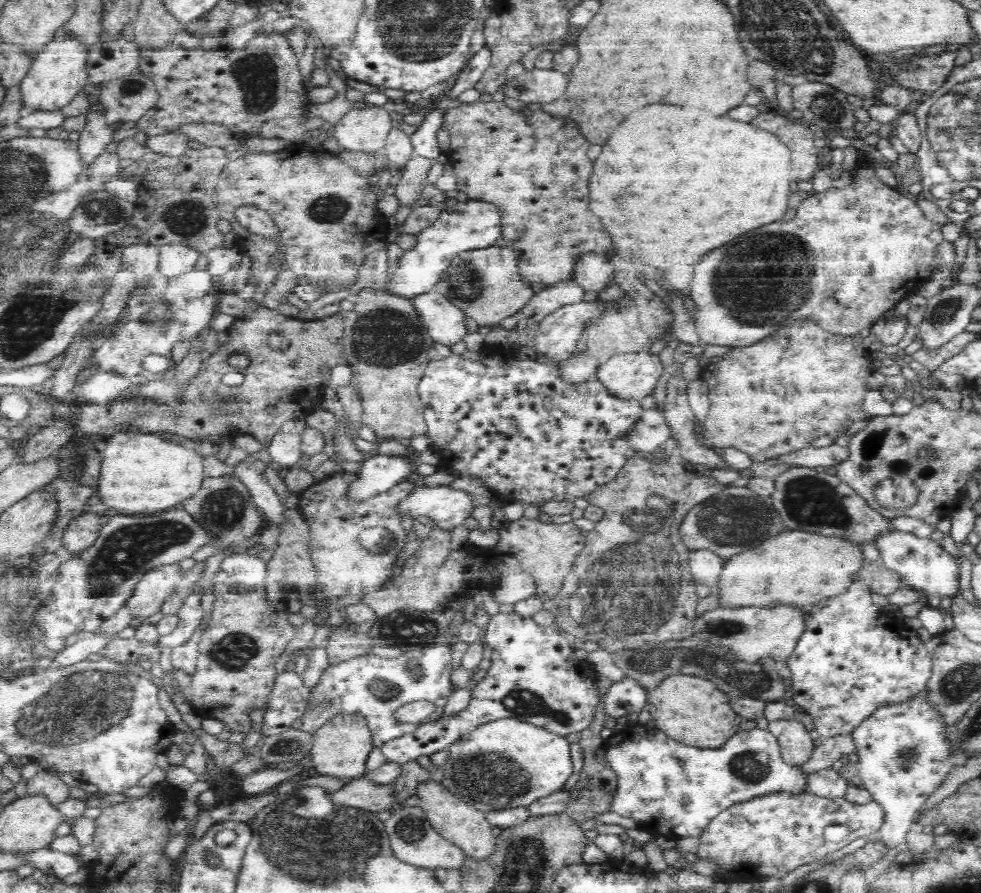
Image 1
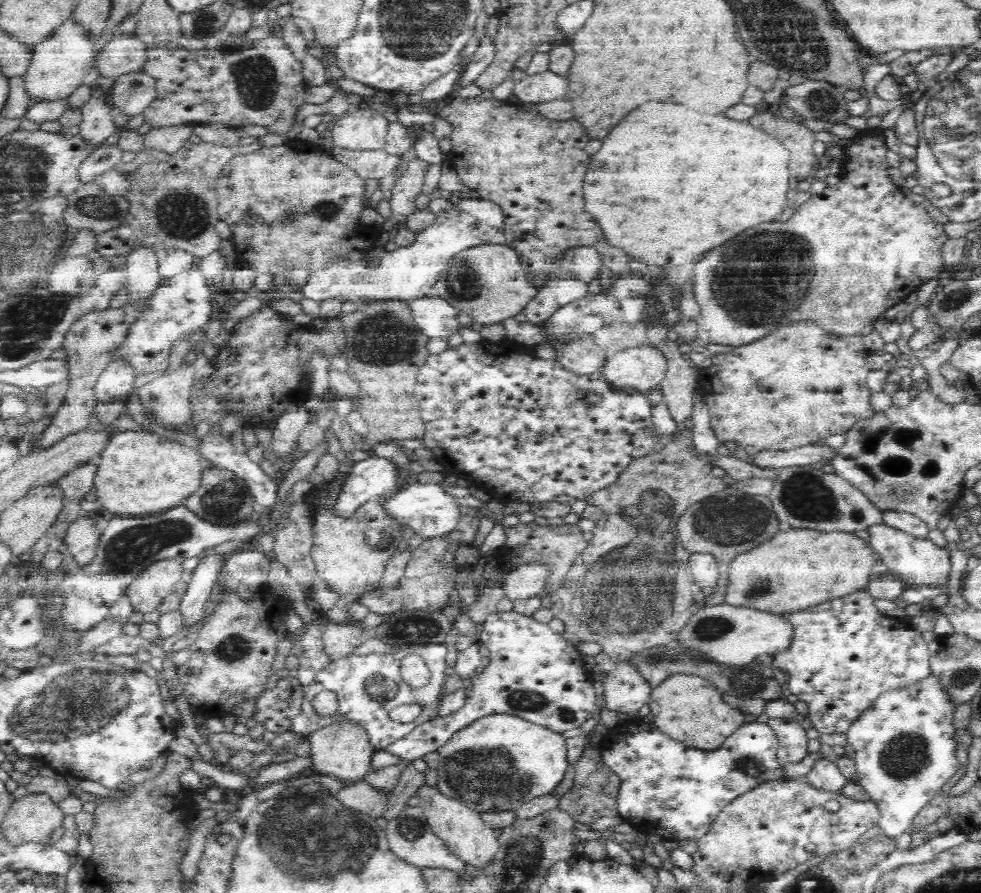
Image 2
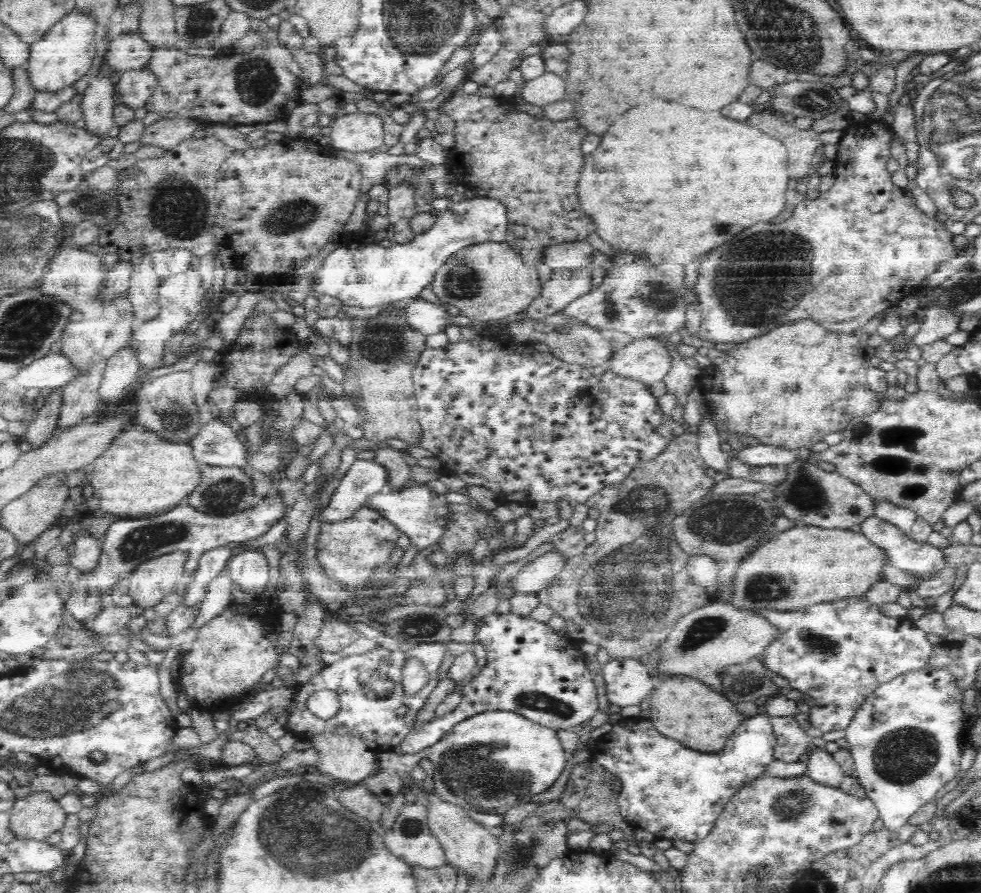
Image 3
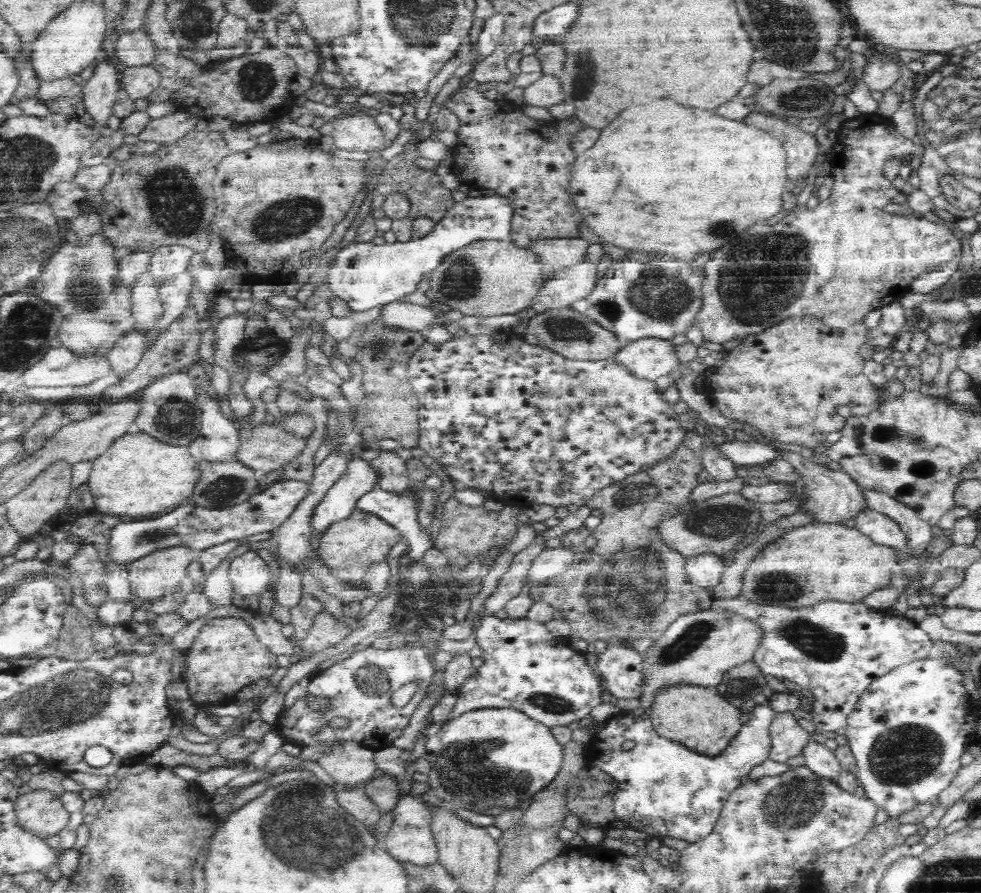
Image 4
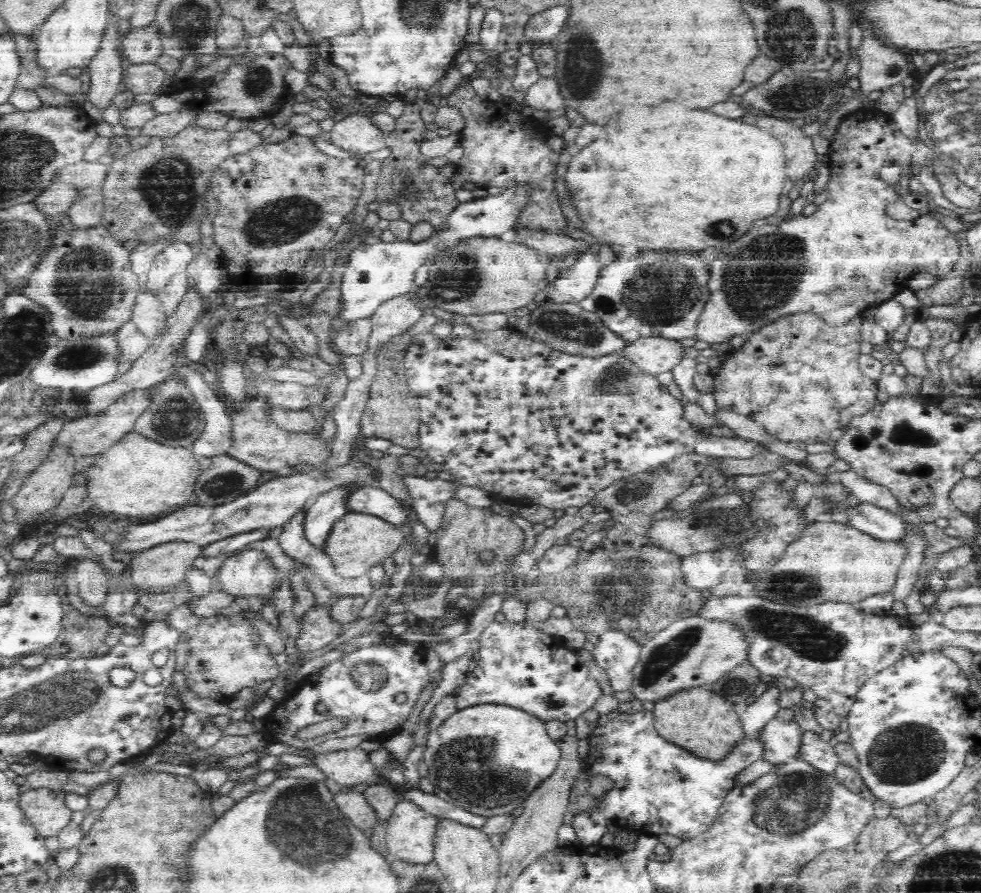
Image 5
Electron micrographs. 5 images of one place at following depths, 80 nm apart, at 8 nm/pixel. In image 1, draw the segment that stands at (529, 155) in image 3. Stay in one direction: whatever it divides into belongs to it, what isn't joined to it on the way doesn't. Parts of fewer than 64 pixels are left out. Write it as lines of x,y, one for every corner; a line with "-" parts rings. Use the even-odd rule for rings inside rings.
475,101
472,103
461,102
460,106
442,111
443,126
449,130
450,146
448,150
448,162
450,163
450,172
452,180
457,182
457,189
469,196
469,199
484,200
490,202
499,210
501,210
501,226
503,229
503,238
506,247
511,247
512,250
517,250
520,254
520,275
529,283
543,282
544,284
554,284
554,282
566,281
571,278
575,259
586,250
600,252
604,250
612,250
612,242
608,238
608,234
604,234
604,226
600,226
600,218
597,218
589,210
589,189
588,176
592,172
593,162
587,155
588,142
582,136
579,124
572,118
554,118
542,112
541,110
532,111
531,114
525,116
520,110
515,110
506,106
504,101
481,102

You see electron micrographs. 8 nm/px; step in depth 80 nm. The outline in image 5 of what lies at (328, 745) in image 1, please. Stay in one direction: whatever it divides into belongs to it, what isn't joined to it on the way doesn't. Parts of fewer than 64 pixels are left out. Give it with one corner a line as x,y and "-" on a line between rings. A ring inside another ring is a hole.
336,750
315,755
315,764
327,778
341,784
343,788
373,782
375,766
369,761
368,752

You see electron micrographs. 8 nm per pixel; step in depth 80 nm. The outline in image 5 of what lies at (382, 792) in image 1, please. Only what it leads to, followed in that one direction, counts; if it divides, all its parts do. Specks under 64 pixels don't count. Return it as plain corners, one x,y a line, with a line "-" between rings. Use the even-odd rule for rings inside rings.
340,792
333,795
334,803
341,814
357,830
364,831
377,824
376,814
368,806
363,793

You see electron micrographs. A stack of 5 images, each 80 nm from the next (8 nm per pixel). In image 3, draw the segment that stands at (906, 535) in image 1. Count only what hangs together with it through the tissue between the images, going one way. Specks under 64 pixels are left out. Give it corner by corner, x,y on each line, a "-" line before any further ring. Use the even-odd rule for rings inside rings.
870,514
860,522
860,528
866,538
887,550
892,566
919,575
922,580
931,578
945,567
942,551
938,547
927,542
916,543
886,518

